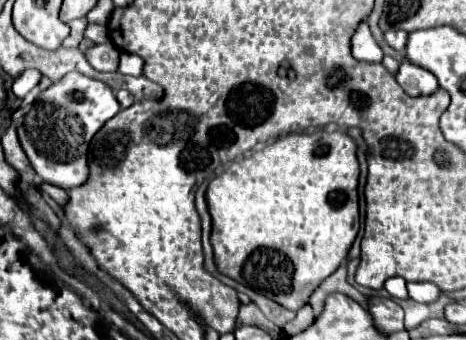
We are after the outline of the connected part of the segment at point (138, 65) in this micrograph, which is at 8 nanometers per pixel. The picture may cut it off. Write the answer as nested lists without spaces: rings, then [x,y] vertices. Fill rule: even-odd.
[[[130,52],[120,54],[120,68],[118,68],[120,74],[142,76],[142,66],[144,66],[144,60],[140,60],[136,54],[130,54]]]

